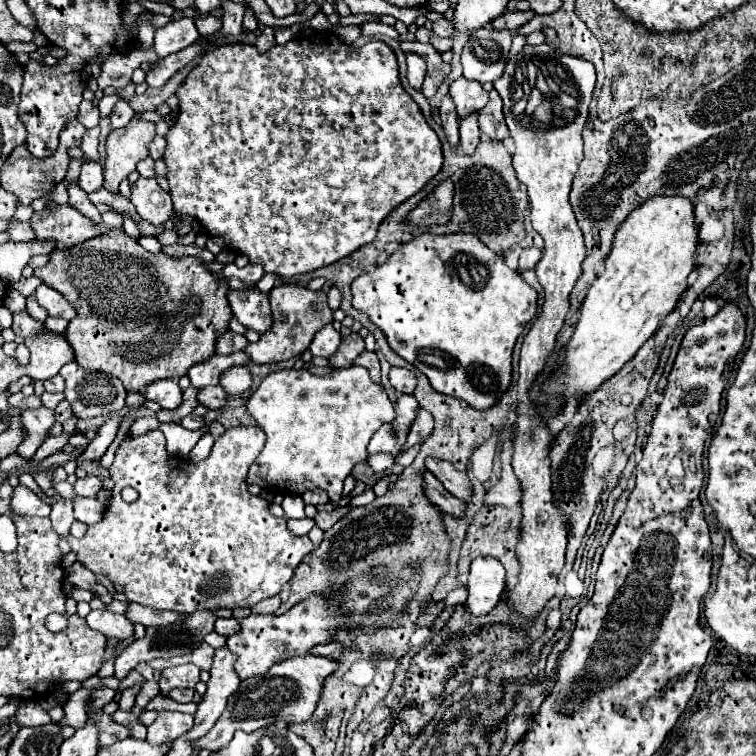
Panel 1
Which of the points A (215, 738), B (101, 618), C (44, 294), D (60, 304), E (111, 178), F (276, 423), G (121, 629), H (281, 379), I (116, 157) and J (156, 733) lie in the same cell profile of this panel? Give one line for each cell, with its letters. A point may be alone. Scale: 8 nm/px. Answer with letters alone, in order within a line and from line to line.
A
B G
C D
E I
F H
J

